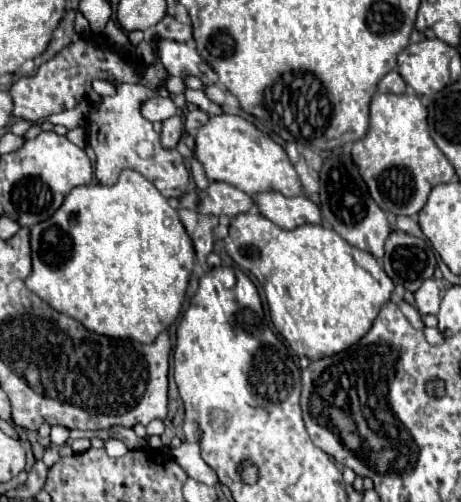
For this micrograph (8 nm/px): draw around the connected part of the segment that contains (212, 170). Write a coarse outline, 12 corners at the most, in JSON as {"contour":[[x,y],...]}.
{"contour":[[240,115],[210,117],[196,157],[210,181],[302,193],[286,151]]}

